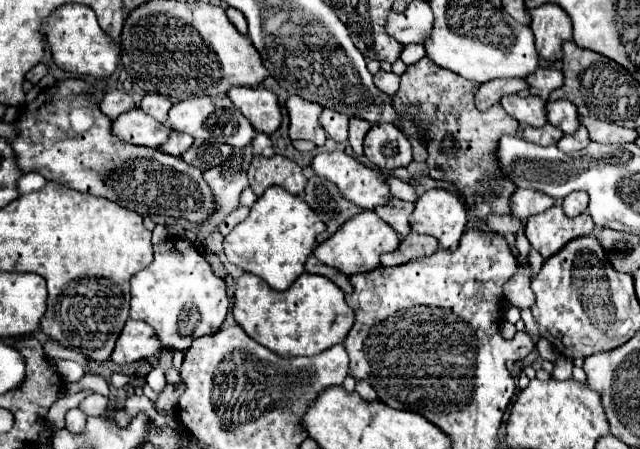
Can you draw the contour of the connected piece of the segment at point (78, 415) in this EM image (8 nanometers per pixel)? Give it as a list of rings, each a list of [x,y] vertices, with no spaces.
[[[73,408],[67,412],[67,430],[81,432],[85,426],[85,414],[79,408]]]

